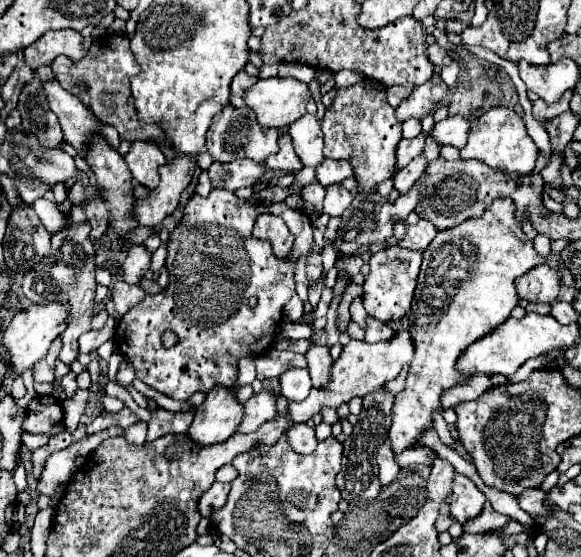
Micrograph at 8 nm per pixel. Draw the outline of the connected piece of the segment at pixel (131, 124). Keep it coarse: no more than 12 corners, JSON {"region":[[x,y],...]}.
{"region":[[122,33],[94,39],[82,61],[56,57],[58,83],[126,141],[158,139],[136,117],[140,71]]}

